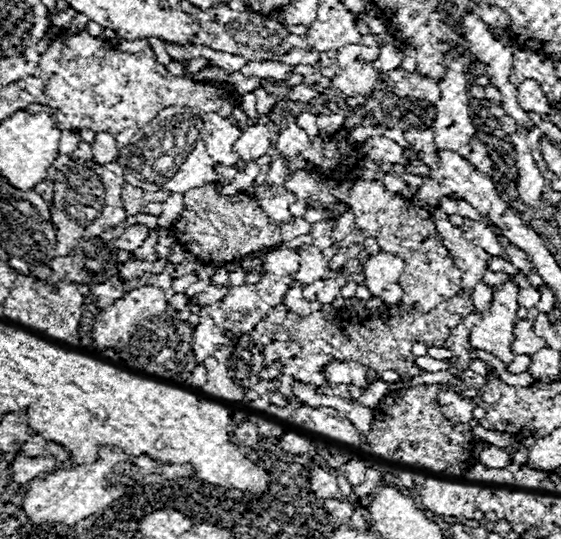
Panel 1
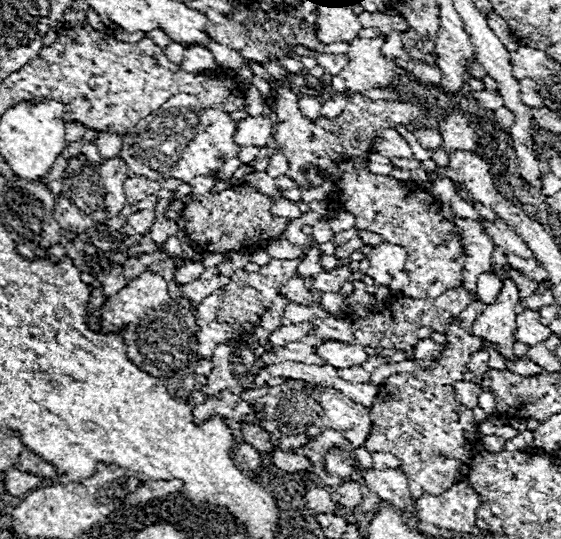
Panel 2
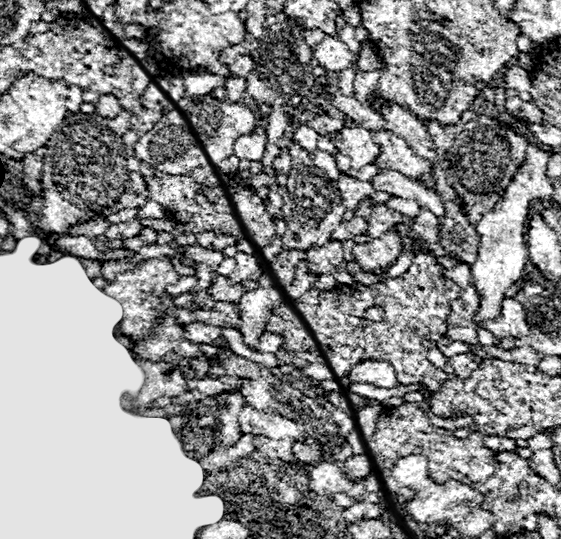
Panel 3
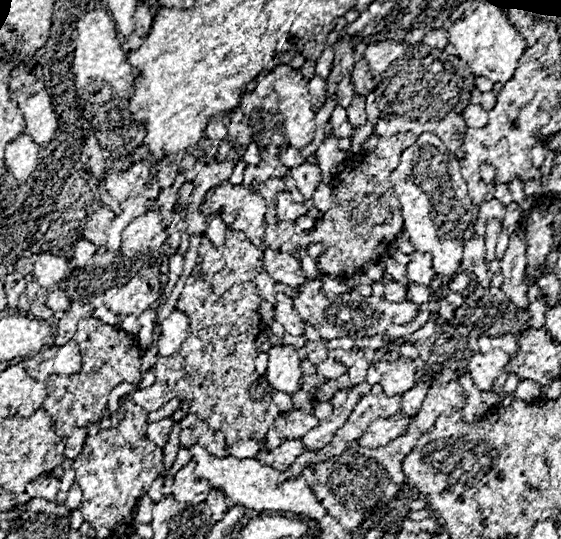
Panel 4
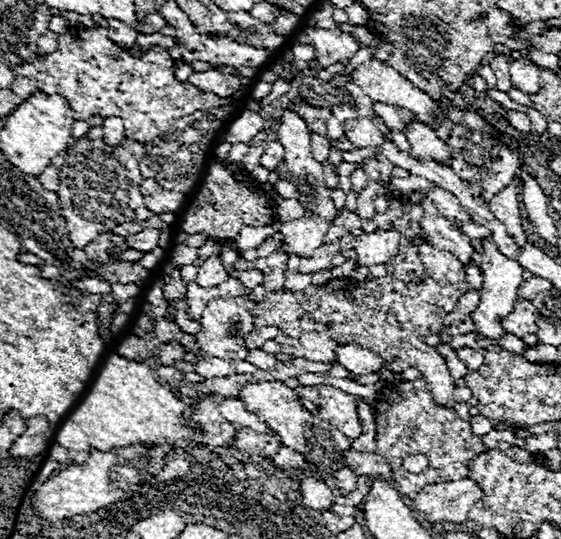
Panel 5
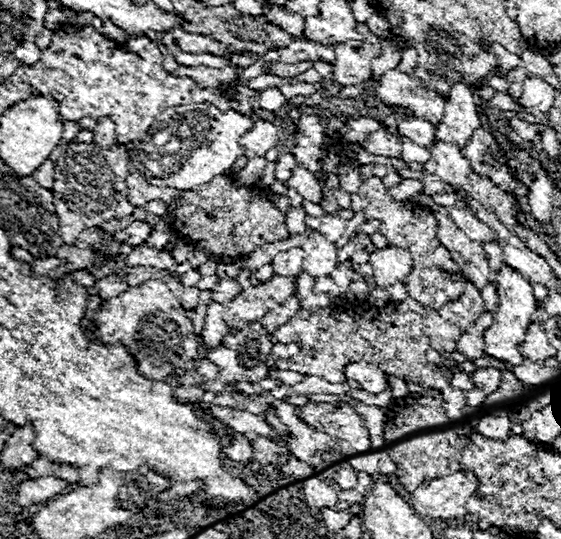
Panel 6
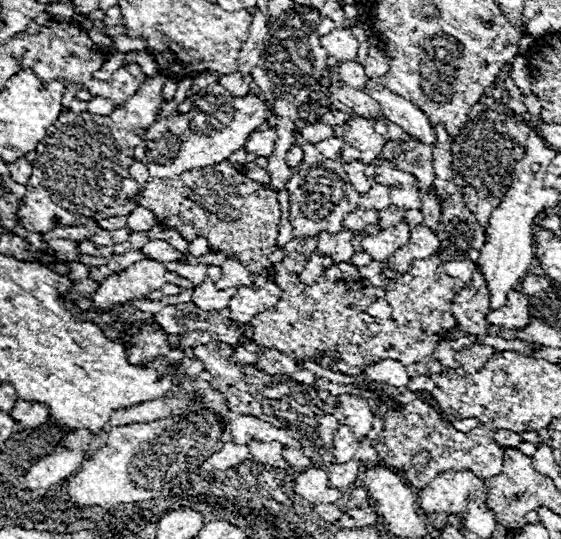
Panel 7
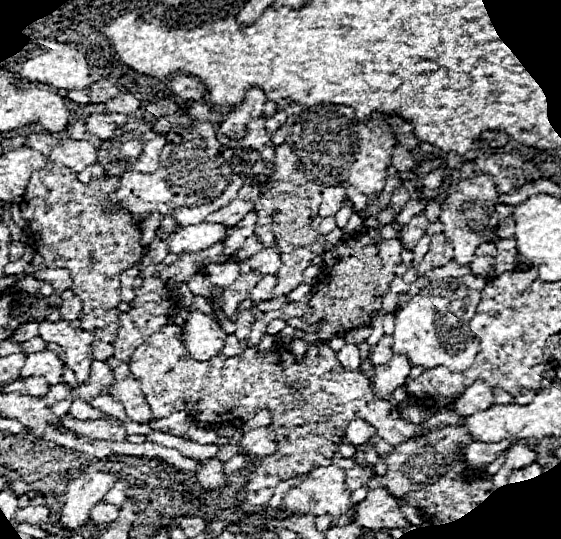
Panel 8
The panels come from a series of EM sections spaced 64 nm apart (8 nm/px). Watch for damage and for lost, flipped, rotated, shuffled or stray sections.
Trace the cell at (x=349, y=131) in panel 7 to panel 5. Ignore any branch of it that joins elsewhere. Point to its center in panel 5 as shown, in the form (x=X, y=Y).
(x=361, y=132)

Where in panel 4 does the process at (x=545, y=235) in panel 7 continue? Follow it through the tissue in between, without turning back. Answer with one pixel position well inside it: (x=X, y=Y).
(x=262, y=529)

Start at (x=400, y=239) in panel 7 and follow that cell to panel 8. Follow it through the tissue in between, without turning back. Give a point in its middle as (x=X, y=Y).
(x=204, y=340)

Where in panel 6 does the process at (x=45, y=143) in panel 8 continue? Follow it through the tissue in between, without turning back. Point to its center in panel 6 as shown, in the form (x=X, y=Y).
(x=374, y=463)

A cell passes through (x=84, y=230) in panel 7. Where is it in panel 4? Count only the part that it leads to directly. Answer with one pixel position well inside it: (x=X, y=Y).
(x=362, y=81)

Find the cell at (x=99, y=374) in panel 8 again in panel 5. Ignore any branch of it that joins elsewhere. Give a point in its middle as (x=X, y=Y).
(x=473, y=273)

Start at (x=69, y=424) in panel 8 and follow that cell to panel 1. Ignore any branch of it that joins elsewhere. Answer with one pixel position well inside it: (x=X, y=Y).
(x=482, y=235)

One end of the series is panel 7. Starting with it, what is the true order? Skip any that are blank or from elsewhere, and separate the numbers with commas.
7, 3, 4, 5, 6, 1, 2, 8

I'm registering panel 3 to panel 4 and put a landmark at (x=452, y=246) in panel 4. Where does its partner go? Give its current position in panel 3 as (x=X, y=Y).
(x=223, y=118)

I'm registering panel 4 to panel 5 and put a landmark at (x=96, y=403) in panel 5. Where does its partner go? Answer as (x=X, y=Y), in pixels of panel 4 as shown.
(x=169, y=83)

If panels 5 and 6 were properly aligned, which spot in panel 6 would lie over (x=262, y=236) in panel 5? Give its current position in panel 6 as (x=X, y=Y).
(x=279, y=252)

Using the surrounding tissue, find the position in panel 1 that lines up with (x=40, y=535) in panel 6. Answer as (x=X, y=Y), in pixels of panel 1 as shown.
(x=37, y=511)

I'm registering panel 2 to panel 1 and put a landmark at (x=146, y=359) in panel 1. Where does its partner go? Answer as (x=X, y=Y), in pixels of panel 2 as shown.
(x=150, y=346)

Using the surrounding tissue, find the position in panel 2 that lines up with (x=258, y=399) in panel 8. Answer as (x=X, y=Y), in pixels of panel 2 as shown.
(x=376, y=183)

